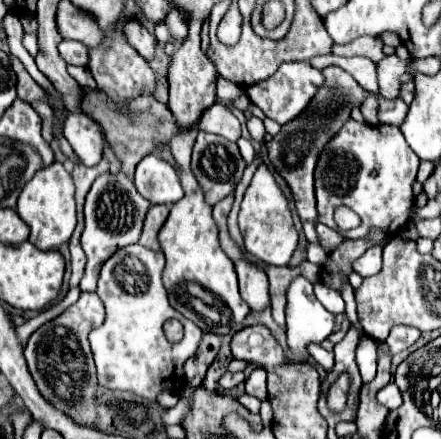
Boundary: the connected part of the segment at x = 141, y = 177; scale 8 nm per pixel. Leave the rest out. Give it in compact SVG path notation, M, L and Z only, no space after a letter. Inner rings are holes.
M146 155L136 165L136 189L150 203L176 203L184 191L176 169L158 155Z

